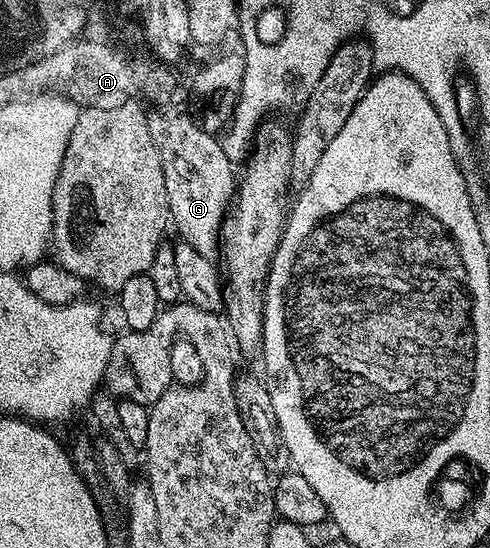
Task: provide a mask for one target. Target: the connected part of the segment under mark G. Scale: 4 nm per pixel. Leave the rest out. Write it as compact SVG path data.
M150 113L149 134L152 135L153 146L161 157L161 168L165 175L166 201L169 202L169 220L176 228L178 239L196 250L203 258L216 261L221 252L223 220L234 200L237 187L237 172L221 146L219 139L206 127L199 126L187 116L169 116L167 114Z

